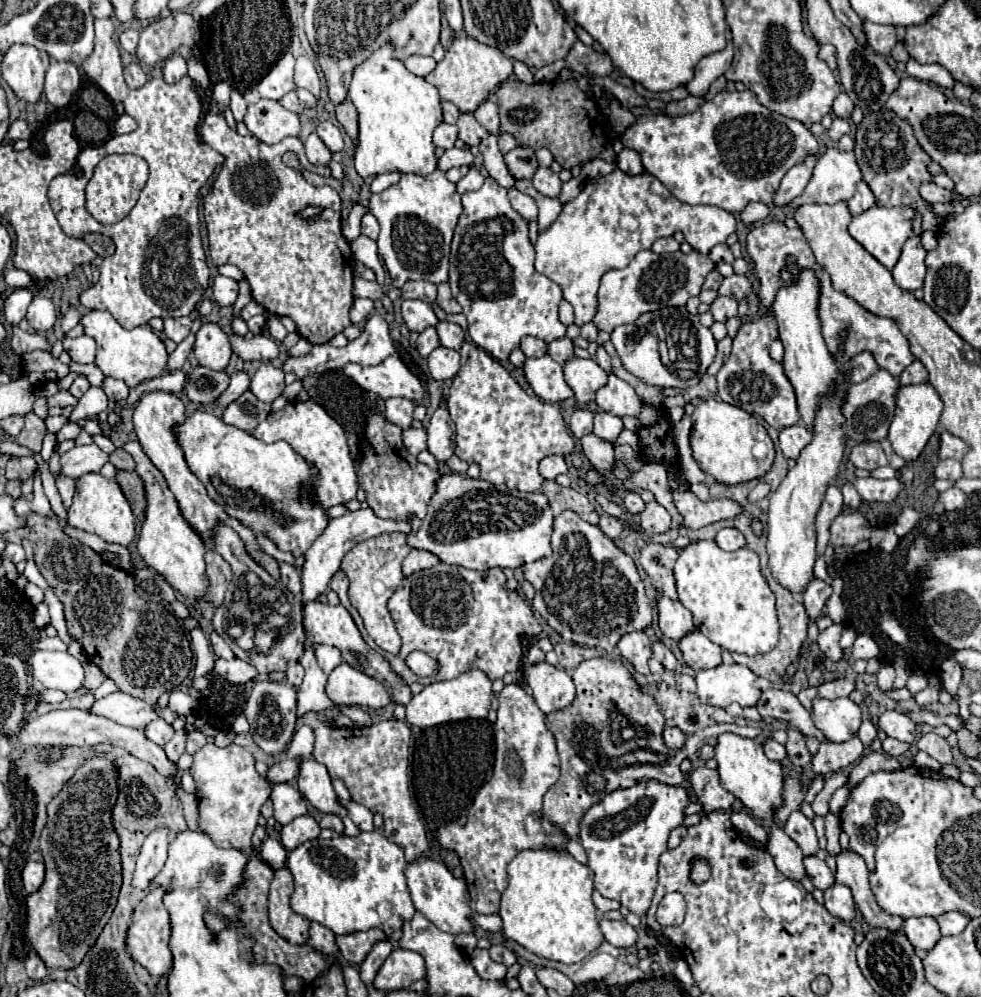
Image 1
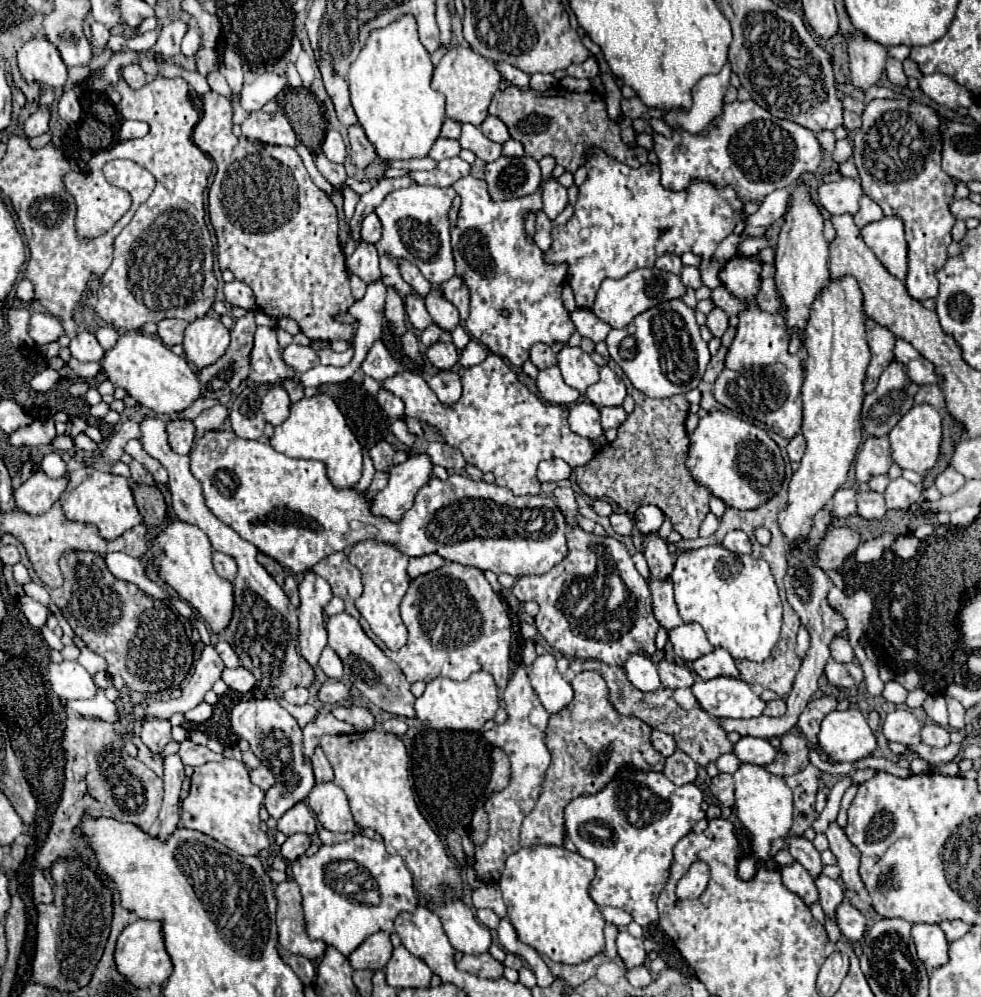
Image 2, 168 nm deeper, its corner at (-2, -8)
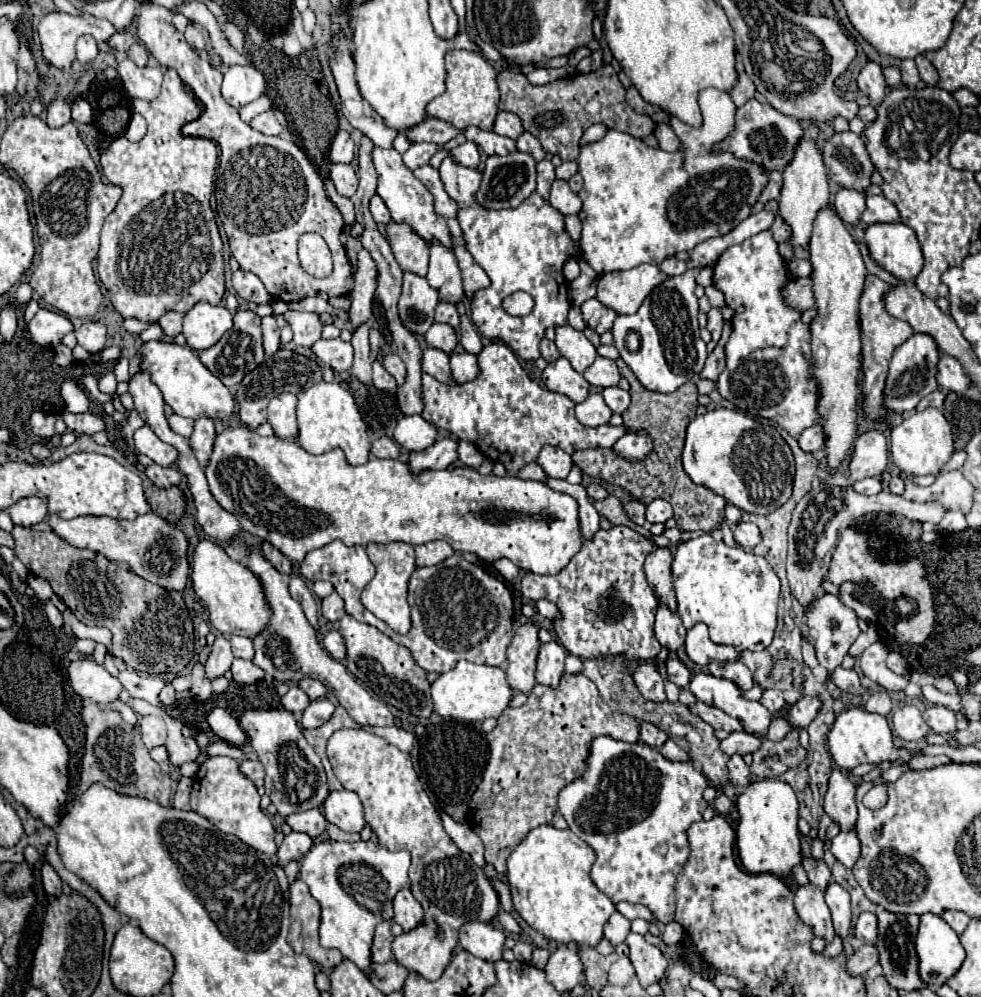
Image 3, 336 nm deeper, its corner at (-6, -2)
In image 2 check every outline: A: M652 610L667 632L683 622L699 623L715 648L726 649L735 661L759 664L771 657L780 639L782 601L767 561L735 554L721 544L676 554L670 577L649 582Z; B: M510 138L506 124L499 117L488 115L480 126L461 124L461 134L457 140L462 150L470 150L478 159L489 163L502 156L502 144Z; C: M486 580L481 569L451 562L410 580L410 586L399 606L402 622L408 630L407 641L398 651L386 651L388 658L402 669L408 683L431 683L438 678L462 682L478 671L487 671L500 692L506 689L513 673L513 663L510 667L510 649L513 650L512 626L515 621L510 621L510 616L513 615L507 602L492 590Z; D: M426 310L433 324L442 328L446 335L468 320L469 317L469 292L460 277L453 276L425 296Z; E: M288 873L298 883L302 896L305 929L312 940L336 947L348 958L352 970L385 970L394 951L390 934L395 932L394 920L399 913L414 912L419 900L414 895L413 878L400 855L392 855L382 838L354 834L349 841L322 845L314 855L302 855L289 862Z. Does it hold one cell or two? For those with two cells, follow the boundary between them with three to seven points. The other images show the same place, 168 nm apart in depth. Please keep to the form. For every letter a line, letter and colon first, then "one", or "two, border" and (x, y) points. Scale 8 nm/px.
A: two, border (670, 576), (674, 602), (683, 621)
B: two, border (479, 126), (491, 140), (501, 144)
C: one
D: two, border (437, 287), (440, 294), (456, 308), (460, 321)
E: two, border (389, 934), (383, 930), (370, 934), (348, 957)

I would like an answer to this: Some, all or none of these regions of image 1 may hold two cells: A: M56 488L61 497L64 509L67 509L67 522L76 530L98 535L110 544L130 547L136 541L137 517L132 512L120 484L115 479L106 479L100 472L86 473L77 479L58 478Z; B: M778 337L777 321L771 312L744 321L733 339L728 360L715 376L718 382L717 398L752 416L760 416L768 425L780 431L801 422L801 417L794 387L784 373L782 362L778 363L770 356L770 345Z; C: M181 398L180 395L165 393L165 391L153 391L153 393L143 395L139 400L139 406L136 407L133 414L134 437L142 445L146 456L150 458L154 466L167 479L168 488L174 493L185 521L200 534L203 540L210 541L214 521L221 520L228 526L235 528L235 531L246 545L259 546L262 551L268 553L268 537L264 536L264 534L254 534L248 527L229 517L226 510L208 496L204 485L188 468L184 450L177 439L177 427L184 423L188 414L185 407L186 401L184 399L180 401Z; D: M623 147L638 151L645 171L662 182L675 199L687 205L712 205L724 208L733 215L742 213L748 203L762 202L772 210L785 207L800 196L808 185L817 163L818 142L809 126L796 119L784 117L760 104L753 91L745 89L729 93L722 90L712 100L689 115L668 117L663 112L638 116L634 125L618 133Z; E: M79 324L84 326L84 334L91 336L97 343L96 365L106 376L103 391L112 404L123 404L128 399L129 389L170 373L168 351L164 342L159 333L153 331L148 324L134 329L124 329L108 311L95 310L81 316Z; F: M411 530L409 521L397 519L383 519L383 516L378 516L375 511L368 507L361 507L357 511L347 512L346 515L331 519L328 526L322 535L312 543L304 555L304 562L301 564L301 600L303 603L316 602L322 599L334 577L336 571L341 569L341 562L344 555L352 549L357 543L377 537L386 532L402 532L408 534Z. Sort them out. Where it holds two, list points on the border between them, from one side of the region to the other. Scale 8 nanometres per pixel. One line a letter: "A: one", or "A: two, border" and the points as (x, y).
A: two, border (76, 479), (70, 506), (67, 510)
B: one
C: one
D: two, border (816, 157), (807, 157), (785, 173), (773, 193), (773, 207)
E: two, border (106, 377), (112, 376), (121, 379), (129, 388)
F: one

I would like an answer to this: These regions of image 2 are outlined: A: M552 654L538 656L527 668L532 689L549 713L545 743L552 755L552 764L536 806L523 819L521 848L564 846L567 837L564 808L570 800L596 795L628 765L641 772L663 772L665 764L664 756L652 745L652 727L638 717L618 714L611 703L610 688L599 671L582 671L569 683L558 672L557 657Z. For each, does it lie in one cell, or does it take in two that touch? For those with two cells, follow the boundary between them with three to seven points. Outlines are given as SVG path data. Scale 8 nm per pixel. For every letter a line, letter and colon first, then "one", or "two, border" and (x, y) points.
A: two, border (571, 683), (573, 698), (560, 710), (549, 715)

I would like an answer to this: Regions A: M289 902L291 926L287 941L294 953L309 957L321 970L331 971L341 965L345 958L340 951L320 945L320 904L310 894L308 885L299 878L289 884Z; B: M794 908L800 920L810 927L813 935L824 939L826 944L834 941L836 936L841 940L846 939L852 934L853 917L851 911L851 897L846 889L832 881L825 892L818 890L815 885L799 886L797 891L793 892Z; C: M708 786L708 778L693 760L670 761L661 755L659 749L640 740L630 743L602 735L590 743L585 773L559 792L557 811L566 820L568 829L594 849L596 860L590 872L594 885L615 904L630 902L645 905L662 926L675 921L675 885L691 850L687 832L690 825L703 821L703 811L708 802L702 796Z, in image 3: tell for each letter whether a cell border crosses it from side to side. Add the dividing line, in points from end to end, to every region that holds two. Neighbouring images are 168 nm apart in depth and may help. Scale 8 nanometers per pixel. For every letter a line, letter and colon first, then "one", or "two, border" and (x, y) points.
A: one
B: two, border (825, 892), (825, 903), (830, 912), (834, 932), (837, 935)
C: one

